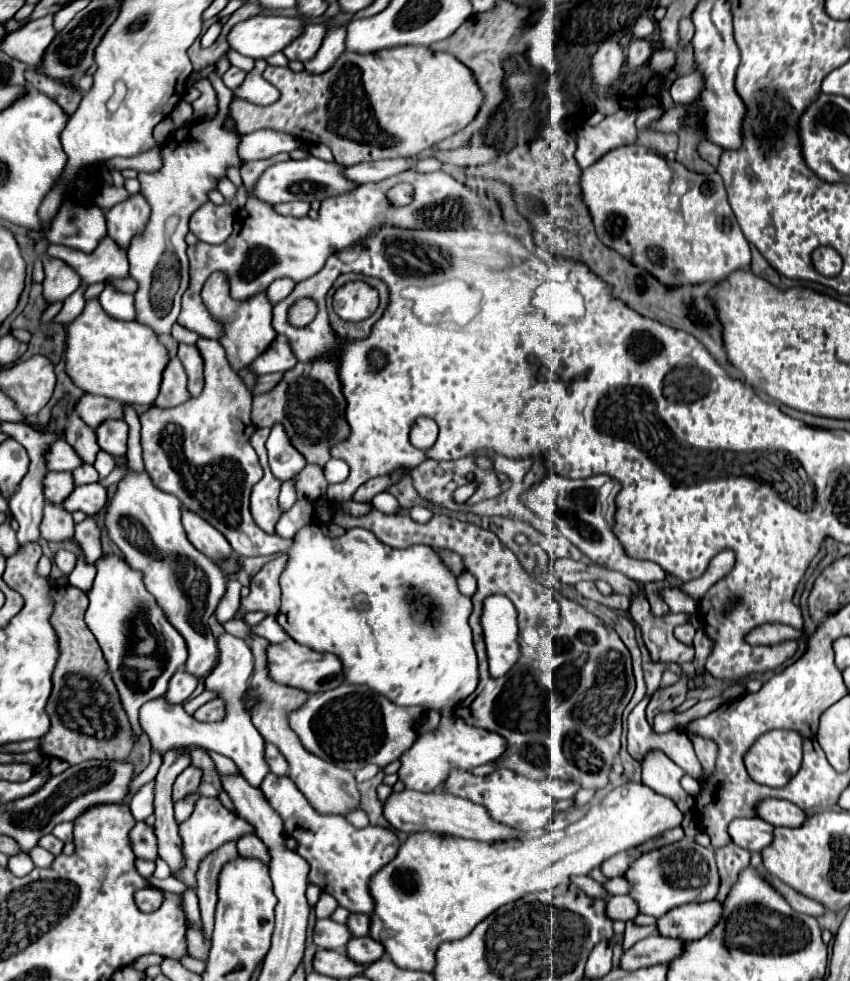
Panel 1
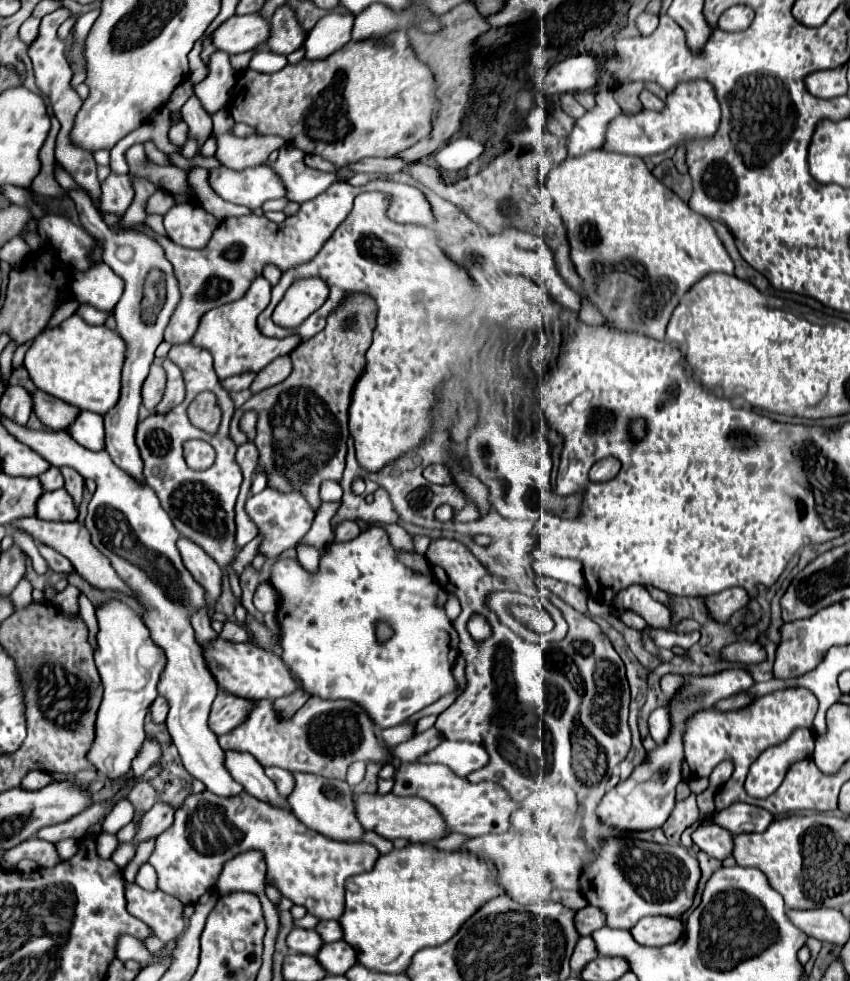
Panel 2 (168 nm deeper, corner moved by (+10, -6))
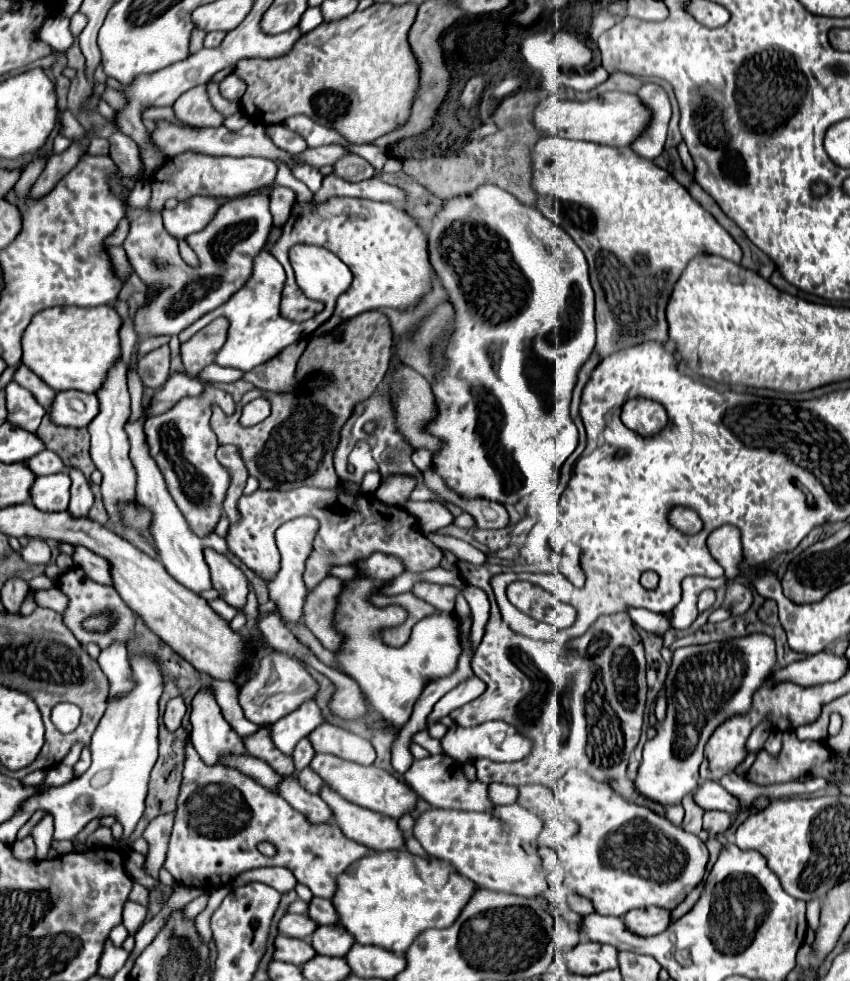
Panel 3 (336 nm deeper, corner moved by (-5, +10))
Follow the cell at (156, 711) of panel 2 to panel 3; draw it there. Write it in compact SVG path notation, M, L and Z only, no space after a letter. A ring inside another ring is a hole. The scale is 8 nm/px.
M178 696L178 698L172 698L166 706L166 712L164 712L164 726L174 732L182 726L182 718L186 714L186 706L184 706L184 700Z

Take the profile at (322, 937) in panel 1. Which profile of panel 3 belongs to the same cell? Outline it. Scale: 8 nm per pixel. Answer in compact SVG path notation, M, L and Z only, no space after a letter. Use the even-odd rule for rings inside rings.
M284 914L282 920L278 922L278 932L282 936L290 936L290 938L300 938L300 940L308 940L308 936L312 936L316 924L312 924L308 920L308 916L304 914Z

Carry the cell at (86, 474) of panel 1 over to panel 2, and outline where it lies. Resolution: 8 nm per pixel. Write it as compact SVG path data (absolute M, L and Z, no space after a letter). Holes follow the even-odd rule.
M51 466L45 474L41 474L41 484L45 484L45 490L51 492L51 490L59 490L59 488L63 488L63 486L65 486L65 480L63 480L59 468Z

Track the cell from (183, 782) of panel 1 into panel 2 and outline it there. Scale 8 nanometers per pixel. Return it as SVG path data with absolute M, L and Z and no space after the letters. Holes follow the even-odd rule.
M157 802L151 810L145 812L141 826L137 828L135 842L143 842L151 836L159 836L161 832L165 832L173 824L173 814L175 808L171 808L167 802Z

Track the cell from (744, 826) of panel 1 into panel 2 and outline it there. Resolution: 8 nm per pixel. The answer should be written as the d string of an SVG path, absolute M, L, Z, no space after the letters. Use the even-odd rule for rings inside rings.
M717 824L699 826L693 832L693 842L713 858L725 860L733 854L733 834Z

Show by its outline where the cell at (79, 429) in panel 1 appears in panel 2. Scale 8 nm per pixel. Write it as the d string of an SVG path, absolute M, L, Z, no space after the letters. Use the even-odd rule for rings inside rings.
M61 466L61 474L63 474L63 478L65 478L65 490L71 492L75 504L79 506L79 504L81 504L81 496L83 496L83 488L85 488L83 476L81 476L77 470L69 468L69 466Z

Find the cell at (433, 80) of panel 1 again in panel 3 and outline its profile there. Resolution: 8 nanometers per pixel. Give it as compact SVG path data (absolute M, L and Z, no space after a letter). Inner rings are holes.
M372 4L366 10L356 10L346 18L322 22L314 30L302 34L292 50L270 60L240 60L234 74L240 76L248 88L240 104L248 118L260 124L282 124L286 118L304 114L322 126L338 130L348 142L370 144L378 136L392 132L408 118L408 104L416 90L416 64L408 48L408 28L416 18L418 4Z

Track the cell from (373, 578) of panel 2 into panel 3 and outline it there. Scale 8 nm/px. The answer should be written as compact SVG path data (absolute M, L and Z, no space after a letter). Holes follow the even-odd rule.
M374 552L364 564L358 564L362 576L346 582L344 592L338 598L336 610L336 628L344 636L340 652L336 654L338 664L342 670L352 676L382 720L390 726L400 730L412 716L412 706L420 698L424 684L434 678L442 678L452 674L458 668L458 658L462 654L462 646L458 640L458 618L454 614L434 614L420 620L414 626L410 640L400 648L388 648L378 640L378 628L397 626L402 624L408 616L406 610L400 606L390 605L385 608L376 608L366 602L366 596L372 594L376 588L388 584L392 578L404 572L392 556L384 556L382 552Z

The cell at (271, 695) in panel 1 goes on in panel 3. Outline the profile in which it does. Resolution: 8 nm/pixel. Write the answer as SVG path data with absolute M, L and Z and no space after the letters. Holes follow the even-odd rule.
M324 788L320 796L332 812L336 812L336 826L346 838L364 844L374 852L404 848L404 832L398 828L398 820L348 804L348 800L340 800L340 796L336 796L336 792L328 792L328 788Z

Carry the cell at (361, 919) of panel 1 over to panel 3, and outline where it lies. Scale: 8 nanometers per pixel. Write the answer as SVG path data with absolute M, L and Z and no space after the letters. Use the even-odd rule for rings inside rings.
M312 898L308 904L308 916L316 924L336 924L336 910L326 898Z

